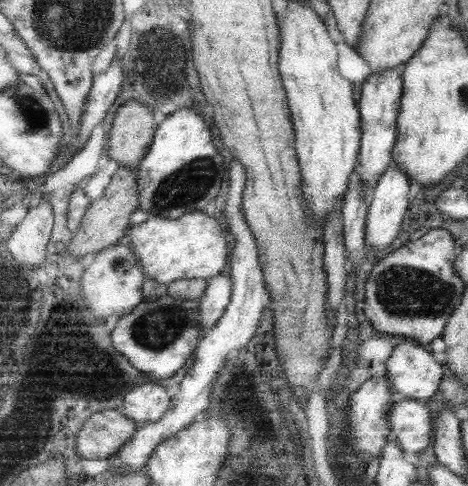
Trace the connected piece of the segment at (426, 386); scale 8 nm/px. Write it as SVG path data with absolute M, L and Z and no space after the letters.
M401 342L387 358L385 372L393 392L407 399L426 401L438 390L443 367L426 346Z

